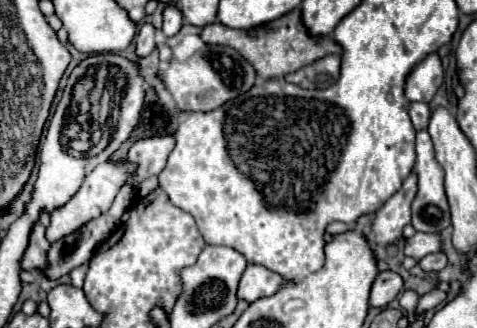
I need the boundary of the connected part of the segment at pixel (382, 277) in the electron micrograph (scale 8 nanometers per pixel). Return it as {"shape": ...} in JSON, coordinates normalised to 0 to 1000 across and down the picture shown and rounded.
{"shape":[[[792,829],[780,884],[776,884],[776,933],[809,939],[843,884],[847,860],[830,829]]]}

